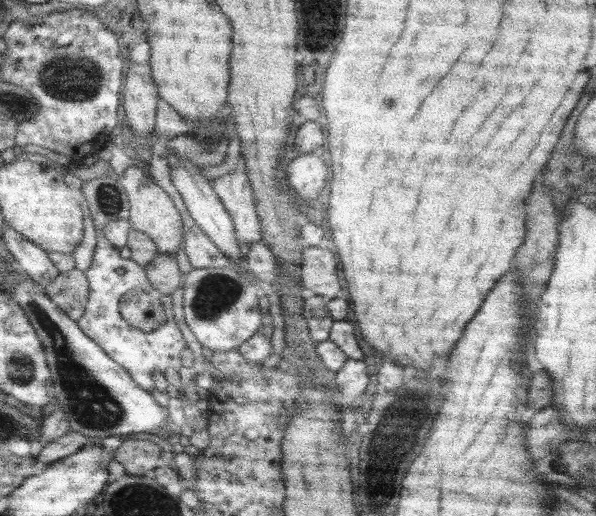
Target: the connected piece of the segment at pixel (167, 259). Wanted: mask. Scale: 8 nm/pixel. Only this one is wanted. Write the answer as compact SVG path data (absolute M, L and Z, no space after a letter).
M156 255L145 268L149 283L155 288L155 294L171 294L182 286L184 275L178 268L176 257Z

